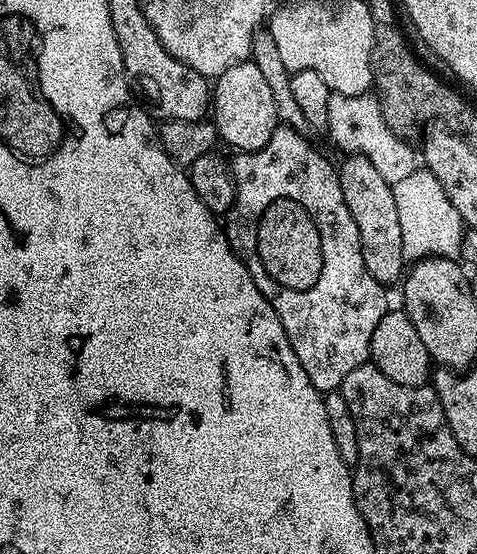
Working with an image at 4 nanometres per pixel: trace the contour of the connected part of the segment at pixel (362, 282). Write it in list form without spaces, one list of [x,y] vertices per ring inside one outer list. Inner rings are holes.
[[[278,127],[273,130],[271,139],[263,147],[259,147],[250,153],[238,152],[237,158],[232,158],[231,168],[234,181],[234,201],[232,208],[227,213],[224,222],[225,238],[231,243],[233,252],[247,267],[251,279],[255,279],[255,287],[263,291],[267,303],[279,315],[279,323],[283,323],[283,331],[287,331],[287,339],[299,355],[303,363],[303,371],[307,371],[307,379],[317,388],[318,393],[324,395],[340,390],[343,379],[355,371],[355,367],[366,364],[370,360],[369,348],[371,347],[371,335],[375,335],[375,327],[379,327],[379,319],[388,313],[391,302],[387,294],[386,286],[381,285],[367,271],[367,263],[363,263],[363,251],[359,243],[359,227],[355,227],[355,219],[351,219],[351,211],[347,211],[347,203],[343,199],[341,179],[335,165],[332,165],[315,146],[309,142],[310,138],[304,133],[286,127]],[[275,199],[291,199],[291,203],[303,203],[315,217],[321,235],[323,235],[323,247],[325,247],[325,269],[323,277],[315,277],[315,281],[307,287],[285,287],[277,277],[273,275],[263,259],[261,249],[261,229],[265,223],[267,211],[273,209]]]

